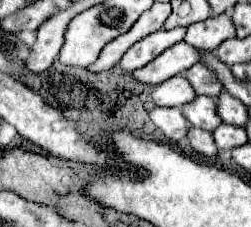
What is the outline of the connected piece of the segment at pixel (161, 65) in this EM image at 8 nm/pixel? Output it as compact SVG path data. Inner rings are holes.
M185 41L169 47L159 57L155 57L151 63L147 63L141 69L135 69L131 75L147 85L157 85L161 81L167 81L169 77L187 71L191 65L199 61L199 49L187 45Z

